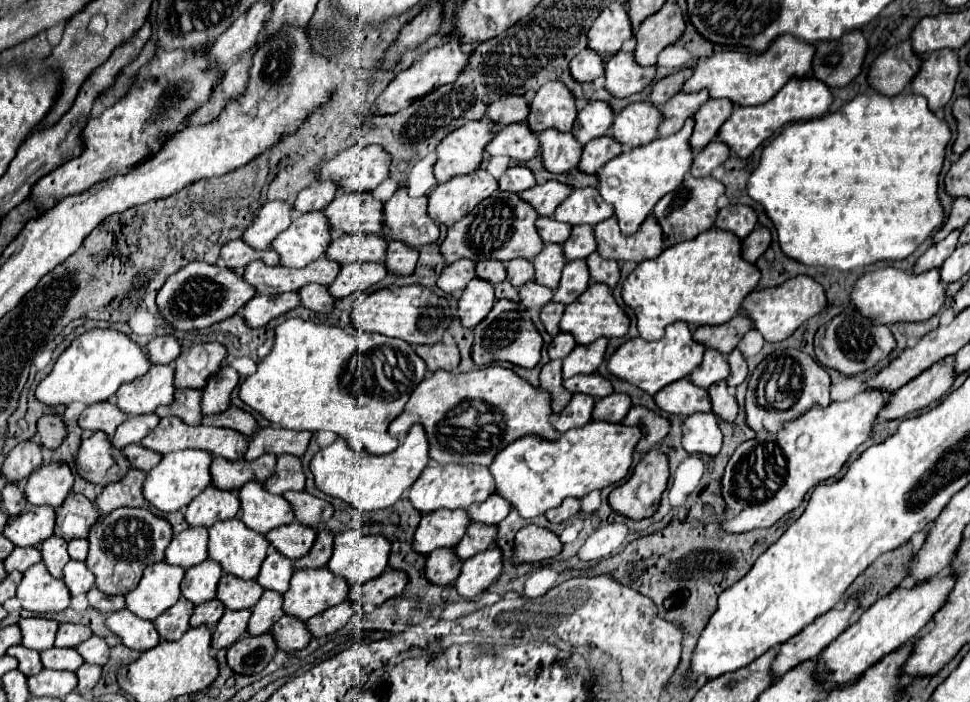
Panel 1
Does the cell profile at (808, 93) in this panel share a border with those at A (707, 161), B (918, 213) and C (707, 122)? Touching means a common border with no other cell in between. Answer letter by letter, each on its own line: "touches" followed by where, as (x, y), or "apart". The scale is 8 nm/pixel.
A: touches (724, 144)
B: touches (795, 122)
C: touches (723, 122)

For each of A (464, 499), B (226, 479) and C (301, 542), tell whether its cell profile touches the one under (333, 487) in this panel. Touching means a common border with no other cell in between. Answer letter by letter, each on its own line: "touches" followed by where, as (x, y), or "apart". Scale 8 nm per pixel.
A: touches (416, 479)
B: apart
C: apart

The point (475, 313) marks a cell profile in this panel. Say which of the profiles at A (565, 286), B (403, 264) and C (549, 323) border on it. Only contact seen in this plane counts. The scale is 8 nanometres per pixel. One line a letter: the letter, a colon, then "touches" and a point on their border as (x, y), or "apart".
A: apart
B: apart
C: apart

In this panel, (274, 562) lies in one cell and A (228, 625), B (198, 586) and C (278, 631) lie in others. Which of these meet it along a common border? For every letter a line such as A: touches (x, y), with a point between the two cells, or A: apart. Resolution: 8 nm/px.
A: apart
B: apart
C: apart

